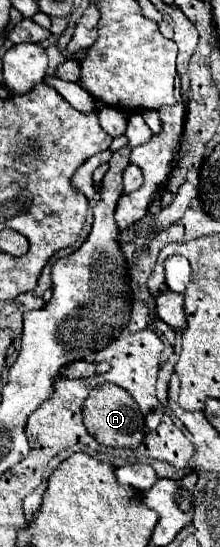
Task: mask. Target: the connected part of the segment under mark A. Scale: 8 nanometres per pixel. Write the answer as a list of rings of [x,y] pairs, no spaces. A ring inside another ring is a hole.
[[[100,384],[90,392],[88,400],[84,402],[84,426],[98,444],[110,446],[110,448],[136,450],[142,444],[146,434],[144,416],[138,404],[124,388],[116,384]]]

